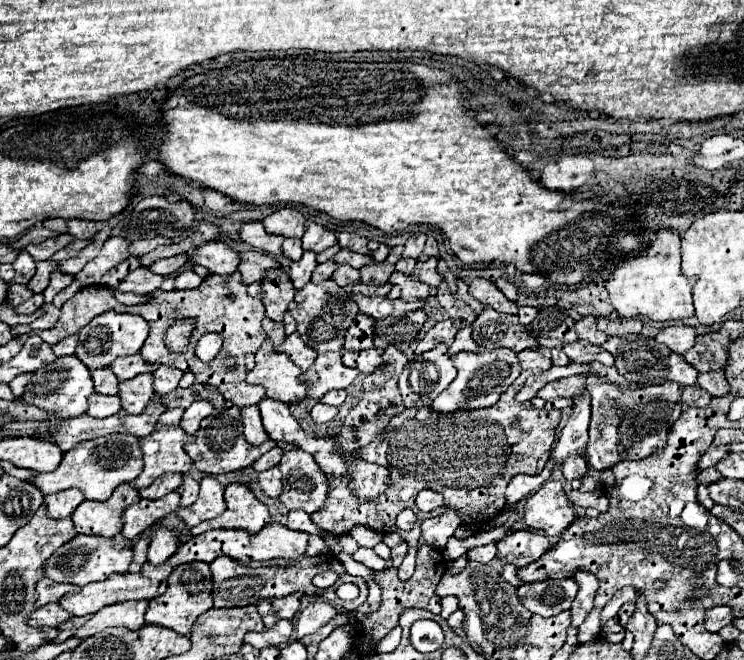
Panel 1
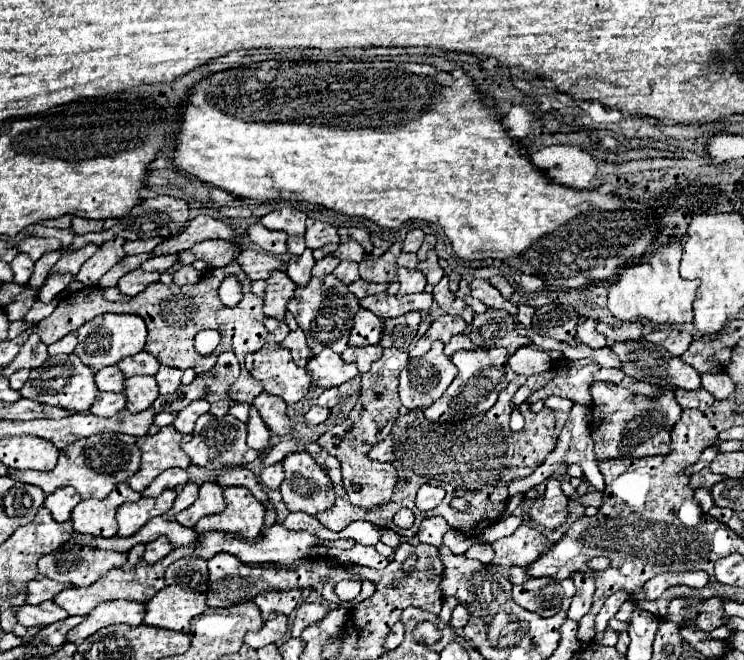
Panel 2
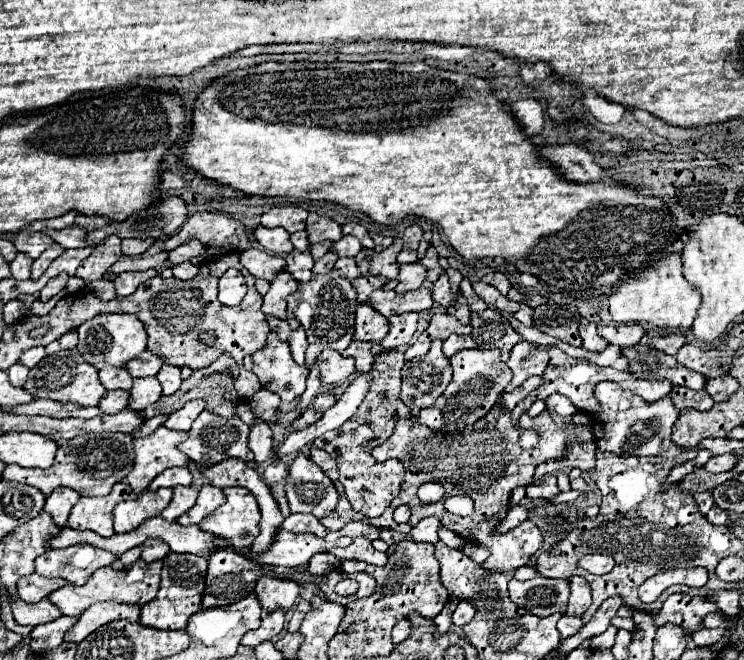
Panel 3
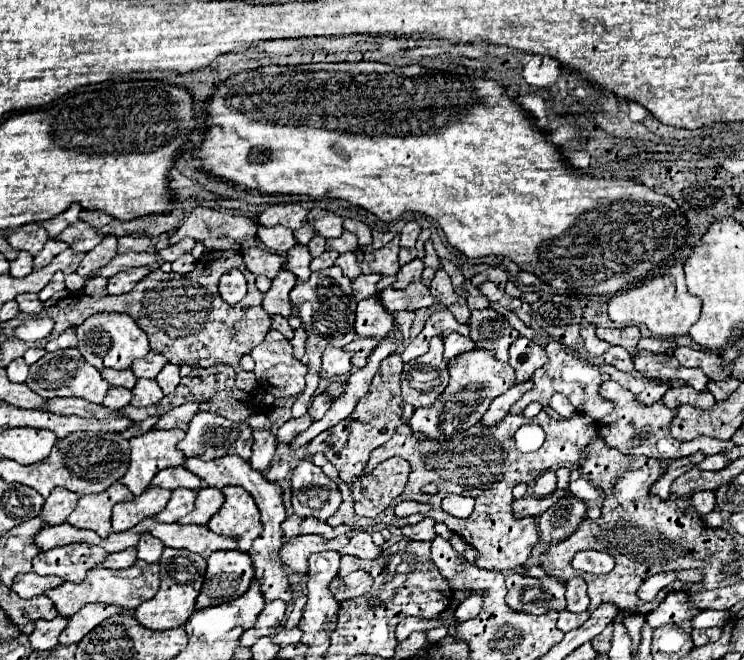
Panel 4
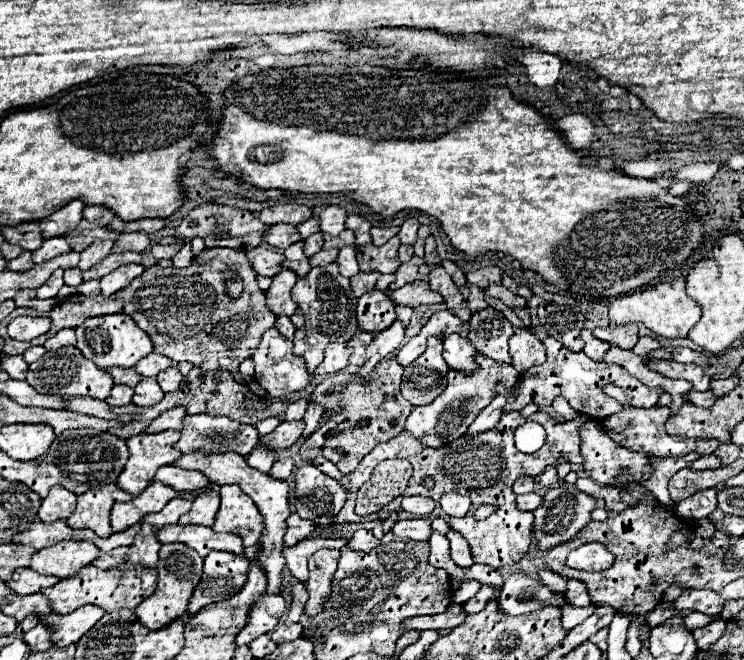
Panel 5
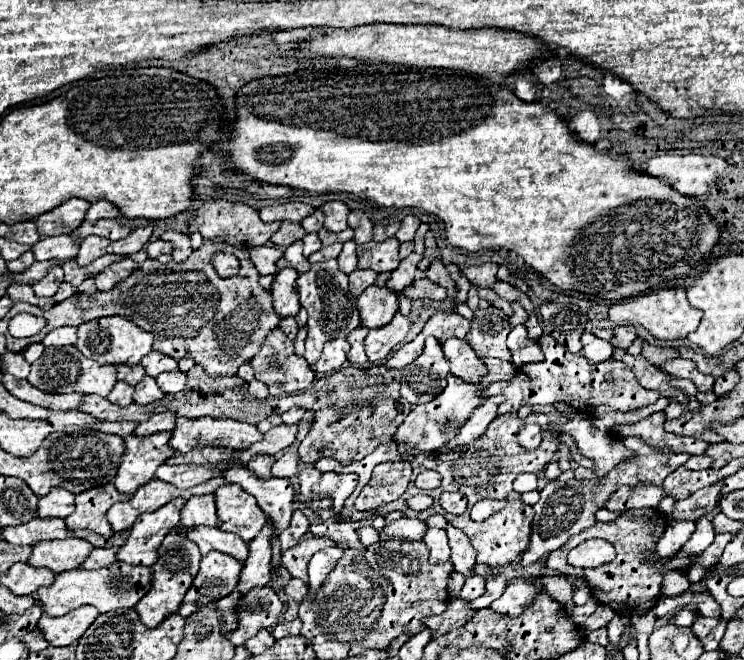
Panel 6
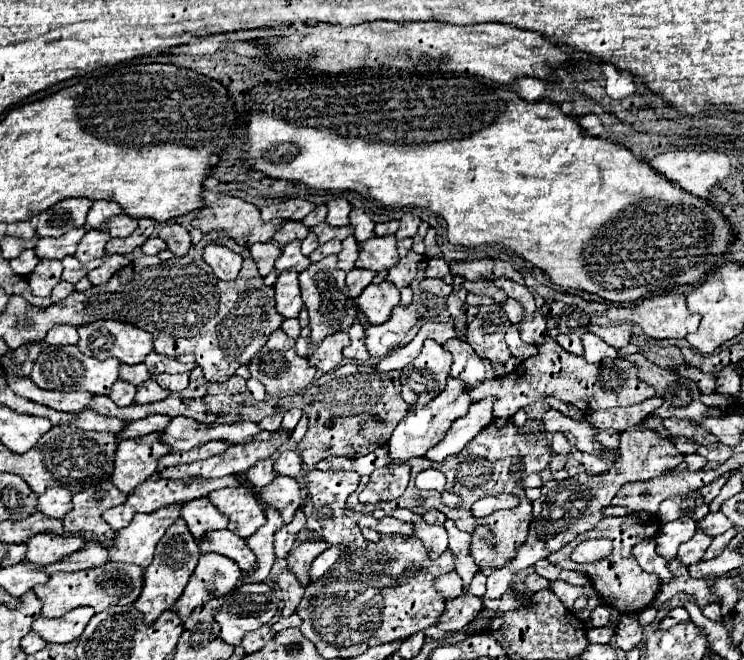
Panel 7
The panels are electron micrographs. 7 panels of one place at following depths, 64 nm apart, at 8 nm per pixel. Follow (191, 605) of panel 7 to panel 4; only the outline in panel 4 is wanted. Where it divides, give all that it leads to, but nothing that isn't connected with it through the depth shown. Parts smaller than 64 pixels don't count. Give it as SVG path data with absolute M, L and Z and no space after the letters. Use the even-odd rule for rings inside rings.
M218 550L206 560L206 580L196 598L196 610L206 606L216 606L248 590L254 578L254 568L250 566L250 556L238 550Z

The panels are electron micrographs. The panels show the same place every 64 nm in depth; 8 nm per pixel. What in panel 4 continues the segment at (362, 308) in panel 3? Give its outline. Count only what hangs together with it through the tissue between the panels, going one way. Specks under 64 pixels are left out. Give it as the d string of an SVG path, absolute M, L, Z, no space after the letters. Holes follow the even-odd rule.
M370 296L358 302L356 308L356 334L384 338L394 328L394 314L386 310L378 296Z

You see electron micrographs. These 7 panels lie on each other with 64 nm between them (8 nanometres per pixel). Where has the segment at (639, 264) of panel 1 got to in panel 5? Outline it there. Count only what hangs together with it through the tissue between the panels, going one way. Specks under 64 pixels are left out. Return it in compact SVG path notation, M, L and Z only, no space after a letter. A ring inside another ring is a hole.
M664 280L652 288L642 288L630 294L624 294L620 298L614 298L610 304L610 322L612 324L630 324L630 322L640 322L648 330L652 330L660 338L686 338L688 332L696 326L700 320L702 312L692 298L686 294L684 280Z

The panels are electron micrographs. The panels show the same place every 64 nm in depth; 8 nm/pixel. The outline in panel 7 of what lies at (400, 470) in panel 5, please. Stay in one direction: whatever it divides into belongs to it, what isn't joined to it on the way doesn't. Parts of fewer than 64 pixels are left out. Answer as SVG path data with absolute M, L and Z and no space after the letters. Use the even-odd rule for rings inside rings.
M388 464L372 472L370 482L360 492L360 500L364 504L380 502L380 500L394 500L400 498L408 486L410 466L408 464Z

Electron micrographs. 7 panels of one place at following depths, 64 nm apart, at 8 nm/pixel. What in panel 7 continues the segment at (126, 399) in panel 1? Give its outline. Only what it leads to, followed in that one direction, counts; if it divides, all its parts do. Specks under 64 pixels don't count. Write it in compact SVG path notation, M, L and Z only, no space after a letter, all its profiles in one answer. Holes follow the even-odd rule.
M152 378L146 380L144 384L138 386L138 392L136 392L136 404L152 404L152 402L158 402L158 400L164 400L168 398L170 392L160 388Z

